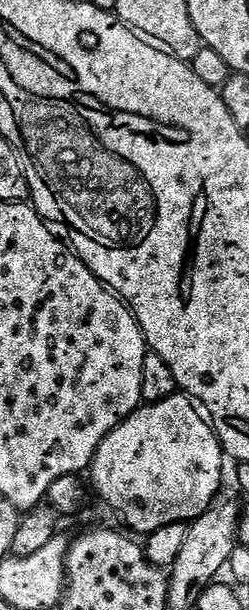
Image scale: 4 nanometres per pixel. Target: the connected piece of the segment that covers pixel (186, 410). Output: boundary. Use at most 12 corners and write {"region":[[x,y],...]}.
{"region":[[185,394],[99,446],[91,488],[148,534],[218,499],[227,456]]}

